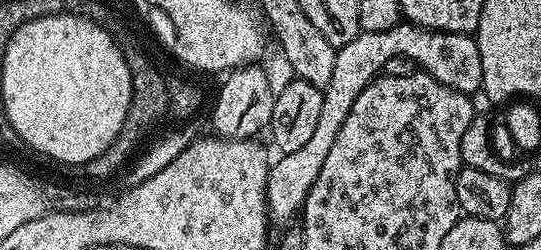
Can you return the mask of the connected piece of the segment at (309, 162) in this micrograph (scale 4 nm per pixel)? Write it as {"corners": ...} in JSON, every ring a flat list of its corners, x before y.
{"corners":[[398,21,391,29,382,31,362,31,355,37,355,41,347,41,347,45,337,48,335,69,331,72,331,81,327,81,321,92,323,106,311,141,306,141,303,149,295,149,295,153,282,154,281,160,274,162,269,168,265,200,269,203,269,218,274,224,289,223,296,215,298,218,302,214,307,193,311,185,315,185,315,177,319,177,319,169,323,169,323,161,326,160,327,153,331,153,331,145,335,145,335,137,339,137,339,129,343,129,343,121,347,121,347,113,351,113,355,97,359,97,359,93,363,93,363,89,367,89,367,85,382,74,386,61,400,55,413,59,424,74,455,89,461,95,472,97,483,85,483,61,479,57,479,45,472,34,426,30,408,21]]}

